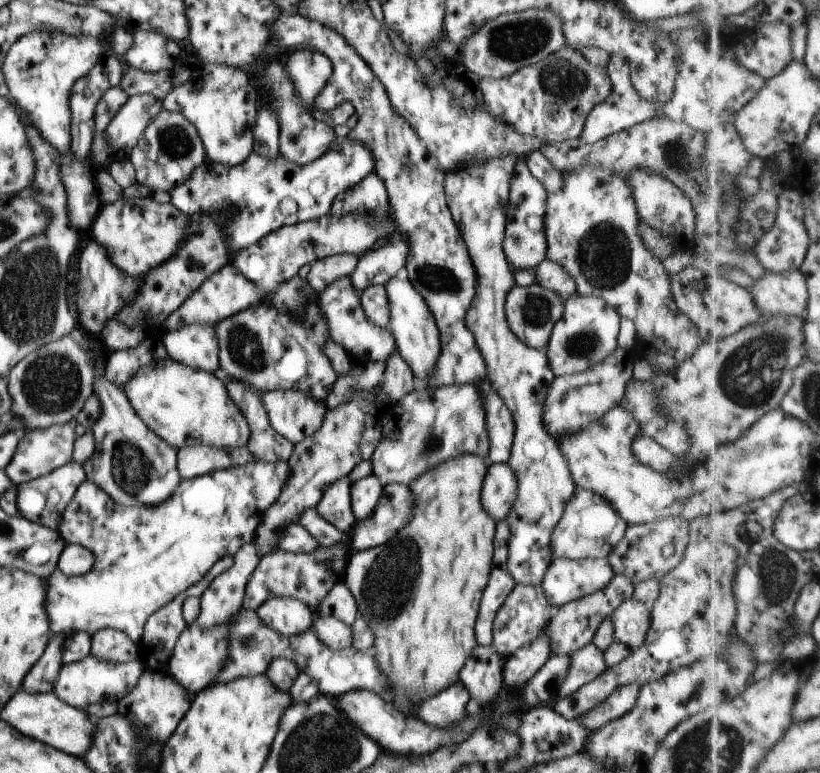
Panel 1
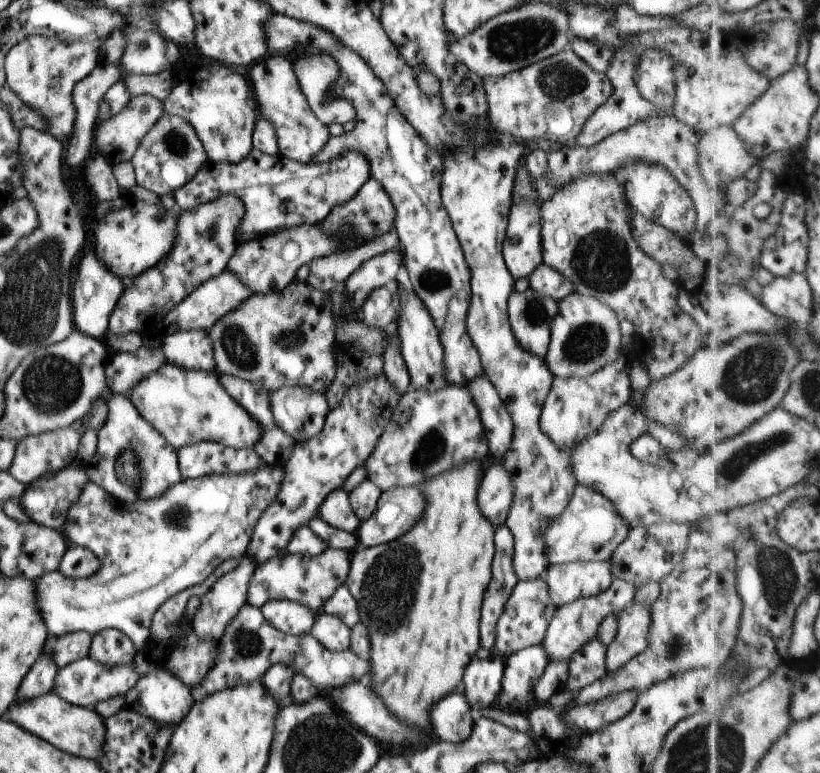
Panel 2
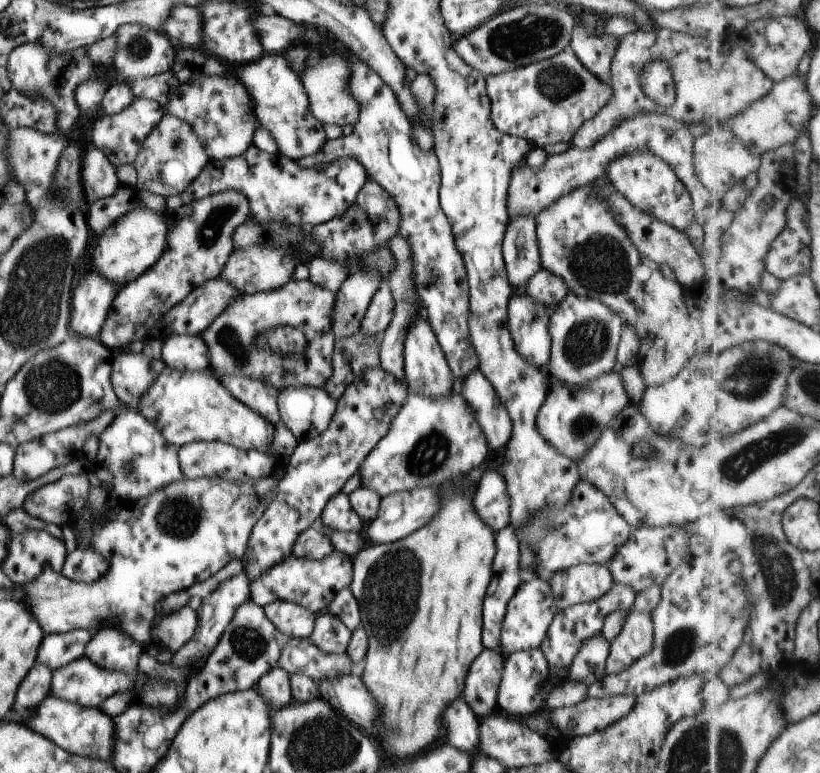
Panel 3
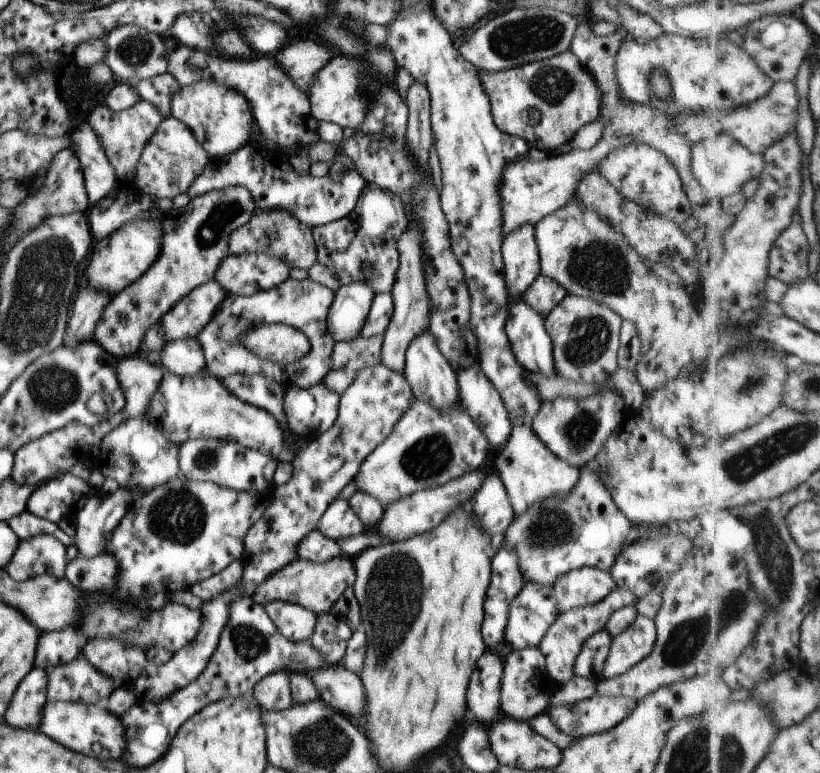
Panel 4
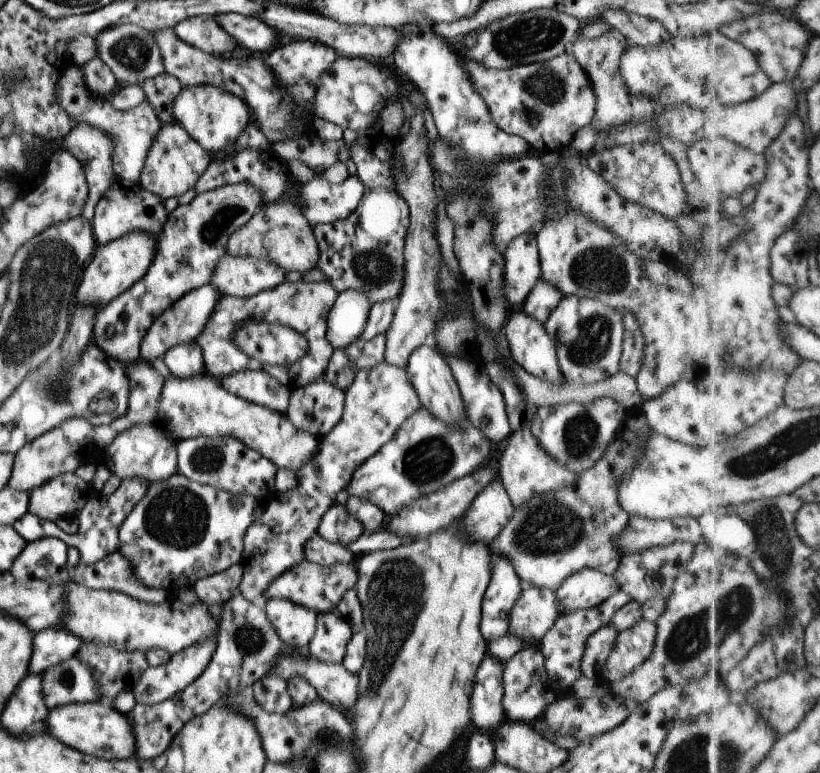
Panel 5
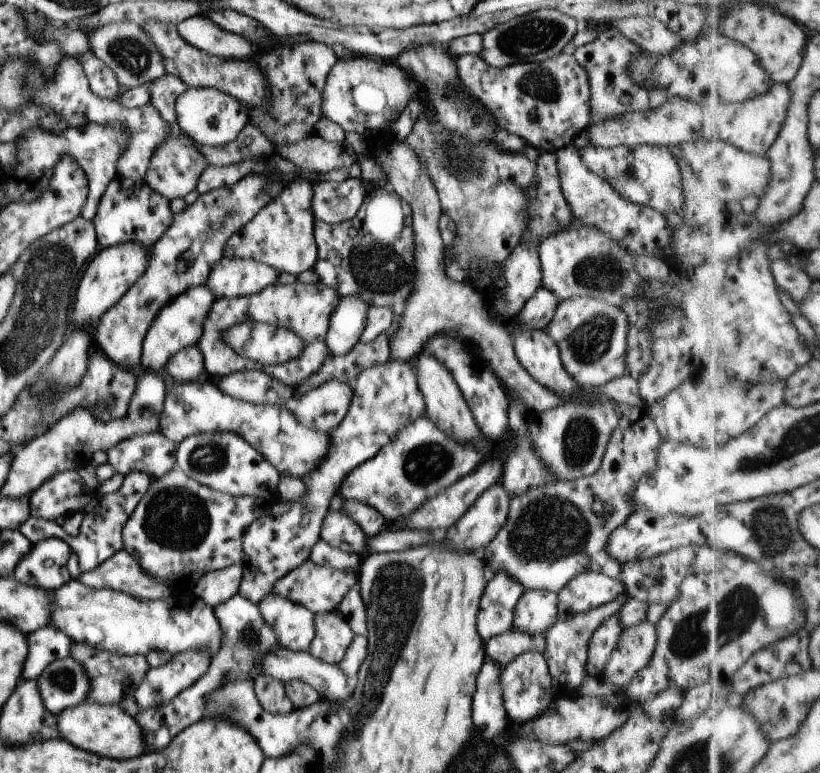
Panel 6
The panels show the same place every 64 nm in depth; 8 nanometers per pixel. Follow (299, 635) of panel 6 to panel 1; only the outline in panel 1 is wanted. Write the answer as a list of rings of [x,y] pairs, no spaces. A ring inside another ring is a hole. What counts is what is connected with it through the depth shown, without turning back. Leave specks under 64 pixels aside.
[[[288,597],[269,598],[256,614],[262,624],[289,637],[310,630],[317,617],[305,602]]]

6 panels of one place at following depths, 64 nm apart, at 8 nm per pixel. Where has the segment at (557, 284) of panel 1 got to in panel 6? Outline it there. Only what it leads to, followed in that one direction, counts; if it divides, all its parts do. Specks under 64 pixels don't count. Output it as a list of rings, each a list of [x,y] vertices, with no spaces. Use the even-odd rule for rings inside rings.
[[[540,287],[526,302],[513,323],[518,325],[518,328],[545,330],[554,316],[558,303],[558,298],[550,290]]]

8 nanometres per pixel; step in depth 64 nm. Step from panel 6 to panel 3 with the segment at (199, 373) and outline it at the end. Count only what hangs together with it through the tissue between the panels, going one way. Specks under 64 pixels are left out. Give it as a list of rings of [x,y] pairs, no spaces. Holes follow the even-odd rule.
[[[180,335],[163,338],[161,359],[177,371],[200,371],[210,368],[208,346],[202,335]]]

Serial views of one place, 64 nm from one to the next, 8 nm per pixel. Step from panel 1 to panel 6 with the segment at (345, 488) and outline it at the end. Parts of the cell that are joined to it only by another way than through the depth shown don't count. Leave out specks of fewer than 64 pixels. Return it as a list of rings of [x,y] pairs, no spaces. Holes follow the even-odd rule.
[[[341,510],[327,512],[320,539],[342,552],[364,556],[367,553],[365,532]]]

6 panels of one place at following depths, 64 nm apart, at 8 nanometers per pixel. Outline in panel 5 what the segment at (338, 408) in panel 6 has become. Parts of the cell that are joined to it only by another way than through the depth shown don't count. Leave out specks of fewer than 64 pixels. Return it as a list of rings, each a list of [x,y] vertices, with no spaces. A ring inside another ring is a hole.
[[[323,378],[291,391],[286,416],[300,430],[321,439],[342,418],[345,391]]]

